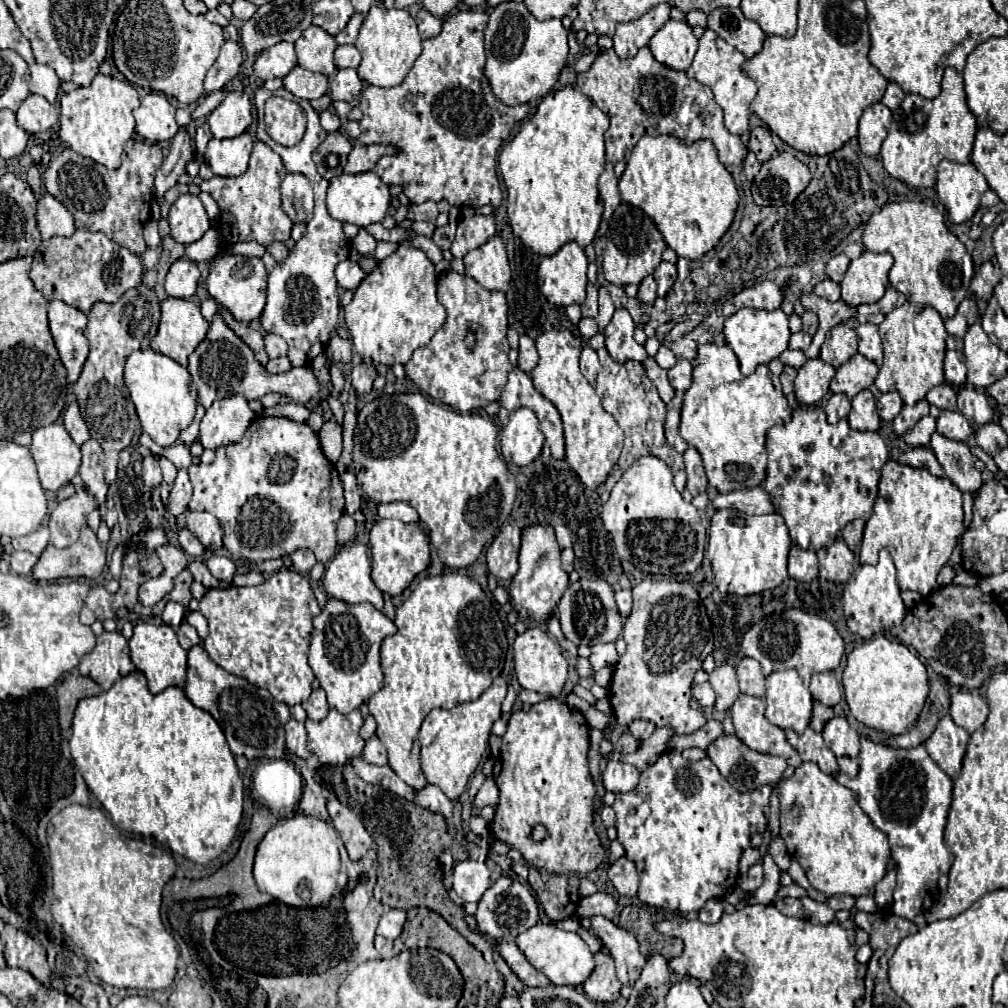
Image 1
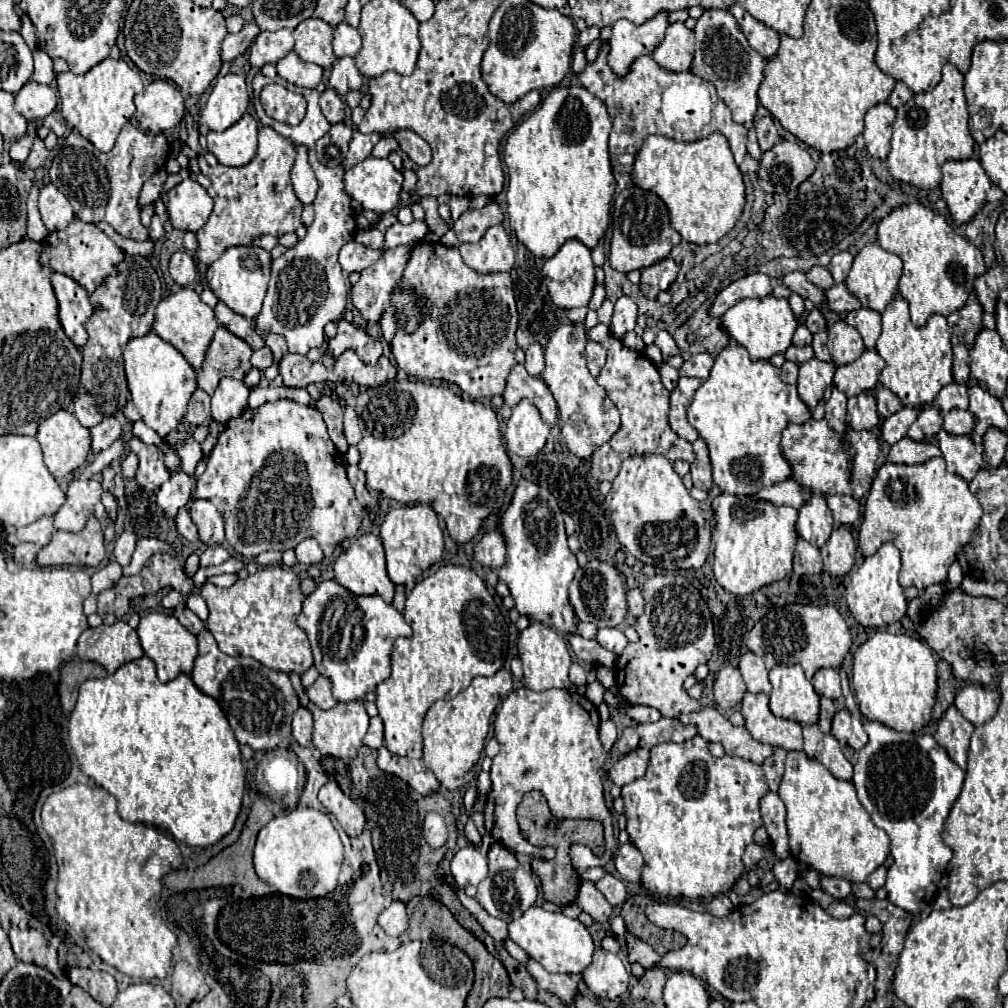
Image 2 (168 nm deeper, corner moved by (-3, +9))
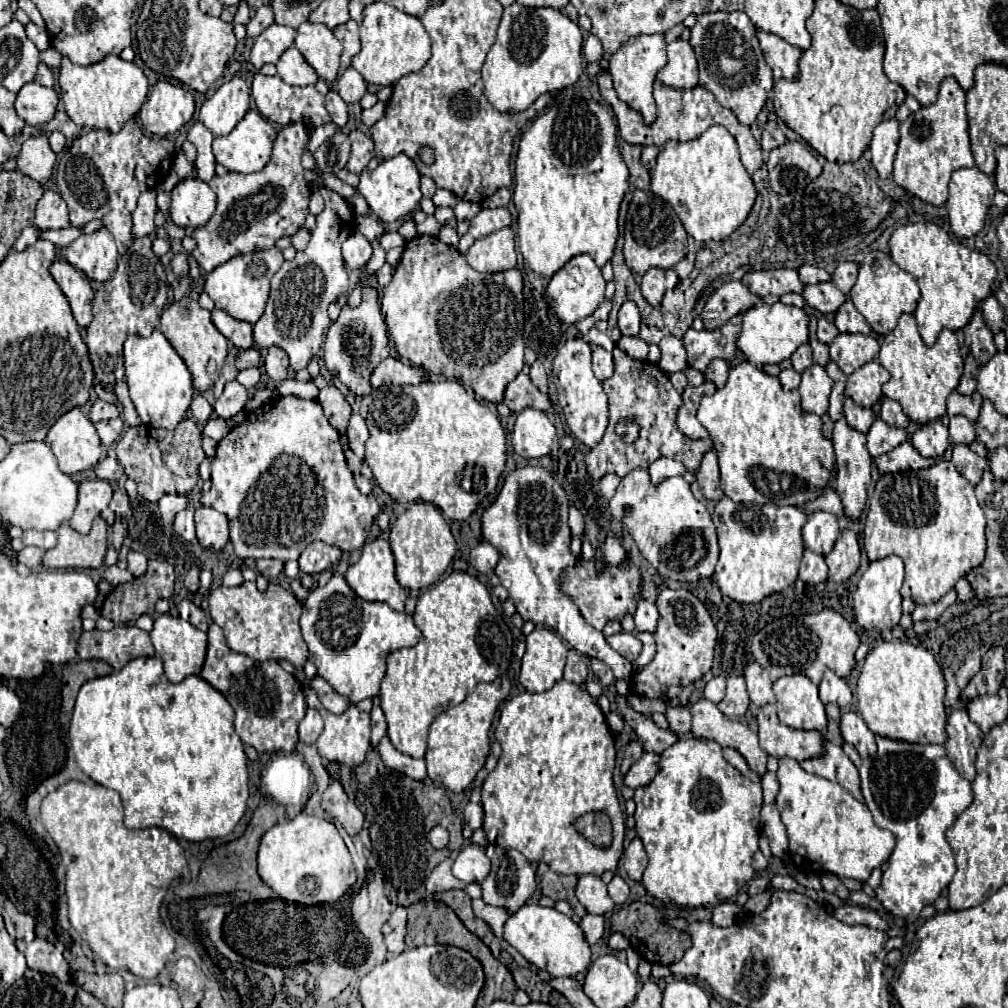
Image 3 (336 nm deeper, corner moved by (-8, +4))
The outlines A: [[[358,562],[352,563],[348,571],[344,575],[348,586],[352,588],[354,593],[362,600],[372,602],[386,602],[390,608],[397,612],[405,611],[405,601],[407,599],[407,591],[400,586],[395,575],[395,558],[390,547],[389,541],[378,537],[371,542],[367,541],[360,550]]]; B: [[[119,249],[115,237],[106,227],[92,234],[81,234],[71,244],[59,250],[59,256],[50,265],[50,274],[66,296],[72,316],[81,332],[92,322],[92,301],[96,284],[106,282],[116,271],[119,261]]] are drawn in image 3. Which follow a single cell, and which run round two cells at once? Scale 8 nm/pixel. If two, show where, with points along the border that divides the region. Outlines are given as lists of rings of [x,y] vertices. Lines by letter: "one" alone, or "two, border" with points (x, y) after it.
A: one
B: two, border (59, 256), (77, 269), (94, 284)

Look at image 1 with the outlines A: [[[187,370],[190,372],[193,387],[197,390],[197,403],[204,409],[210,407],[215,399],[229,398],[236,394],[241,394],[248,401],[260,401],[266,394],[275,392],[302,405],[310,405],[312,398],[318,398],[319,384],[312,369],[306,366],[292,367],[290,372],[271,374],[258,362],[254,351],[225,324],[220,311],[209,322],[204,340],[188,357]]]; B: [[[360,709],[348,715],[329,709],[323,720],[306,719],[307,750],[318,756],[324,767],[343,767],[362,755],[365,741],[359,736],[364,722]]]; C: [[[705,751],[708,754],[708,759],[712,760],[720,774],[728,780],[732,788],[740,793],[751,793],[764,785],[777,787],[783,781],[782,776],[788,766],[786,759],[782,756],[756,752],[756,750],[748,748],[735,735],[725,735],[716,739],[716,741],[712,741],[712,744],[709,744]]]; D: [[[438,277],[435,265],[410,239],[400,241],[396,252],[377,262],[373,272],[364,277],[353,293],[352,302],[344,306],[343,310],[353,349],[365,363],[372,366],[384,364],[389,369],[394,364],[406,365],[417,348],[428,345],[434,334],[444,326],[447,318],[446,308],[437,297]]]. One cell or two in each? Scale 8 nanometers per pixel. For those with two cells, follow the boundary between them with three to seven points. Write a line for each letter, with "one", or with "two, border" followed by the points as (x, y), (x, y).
A: one
B: one
C: one
D: one

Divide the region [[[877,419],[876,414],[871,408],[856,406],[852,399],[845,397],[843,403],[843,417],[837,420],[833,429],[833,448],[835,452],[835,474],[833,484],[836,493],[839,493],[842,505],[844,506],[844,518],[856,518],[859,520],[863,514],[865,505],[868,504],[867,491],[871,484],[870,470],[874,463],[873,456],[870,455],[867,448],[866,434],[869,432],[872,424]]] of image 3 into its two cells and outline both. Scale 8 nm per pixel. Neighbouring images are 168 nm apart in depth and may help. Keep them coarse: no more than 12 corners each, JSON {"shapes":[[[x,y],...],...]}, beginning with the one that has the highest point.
{"shapes":[[[849,397],[843,417],[850,427],[867,434],[877,419],[872,407],[856,406]],[[846,417],[834,424],[833,484],[844,518],[858,521],[868,504],[874,463],[866,434]]]}

